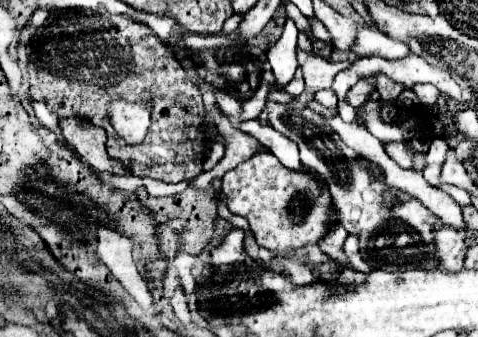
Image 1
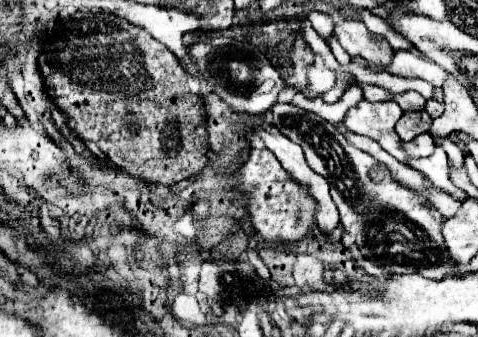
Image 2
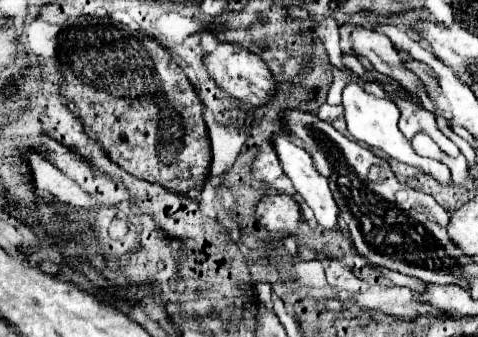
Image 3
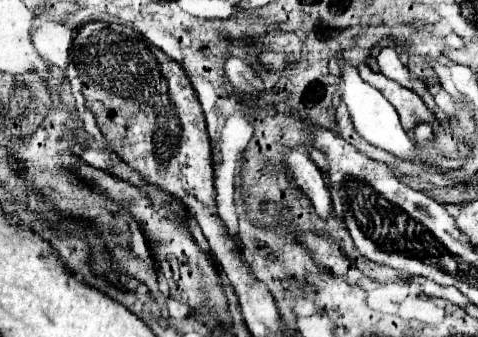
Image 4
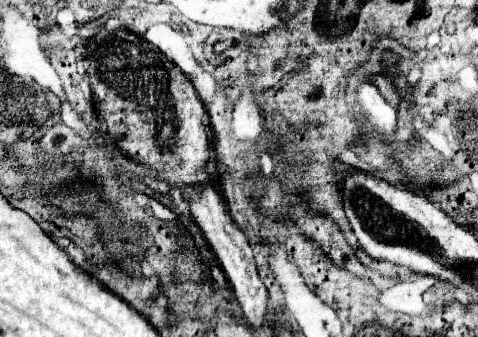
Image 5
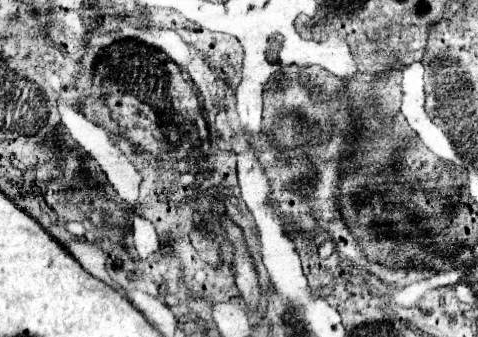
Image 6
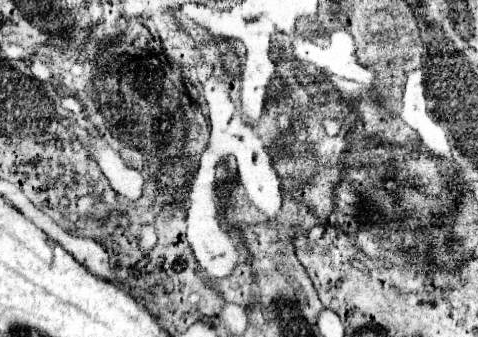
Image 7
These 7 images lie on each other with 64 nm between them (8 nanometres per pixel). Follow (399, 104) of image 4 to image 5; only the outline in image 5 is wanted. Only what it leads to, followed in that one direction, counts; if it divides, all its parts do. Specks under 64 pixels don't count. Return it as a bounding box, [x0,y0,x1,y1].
[374,76,400,106]

